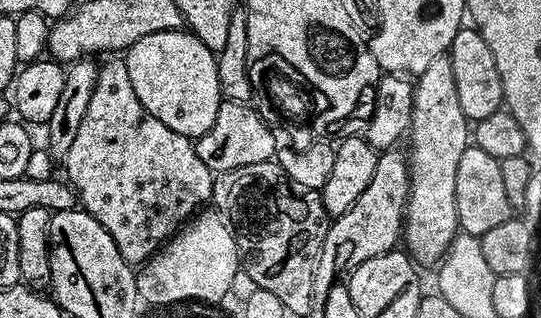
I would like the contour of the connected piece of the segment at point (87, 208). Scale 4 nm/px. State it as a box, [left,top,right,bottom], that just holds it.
[66,59,214,265]

